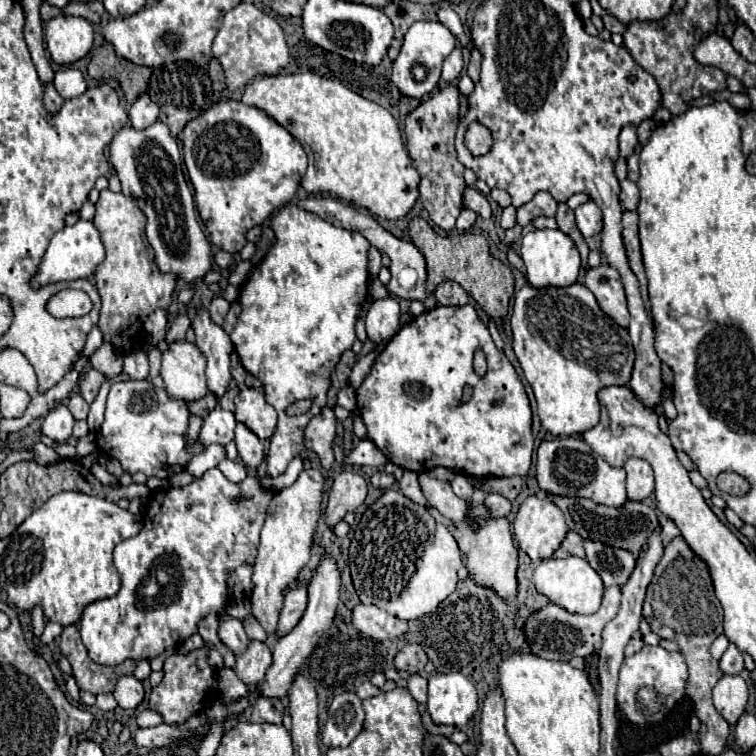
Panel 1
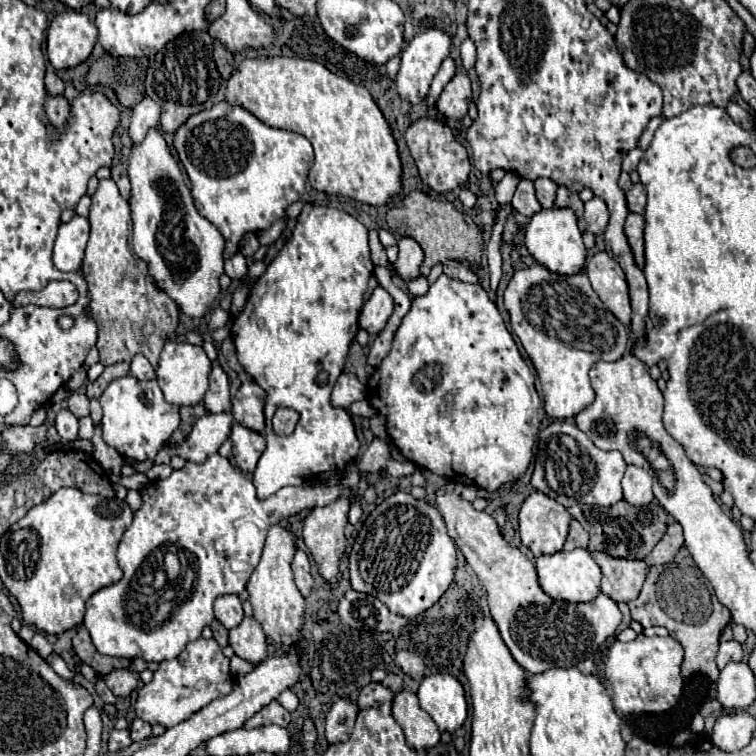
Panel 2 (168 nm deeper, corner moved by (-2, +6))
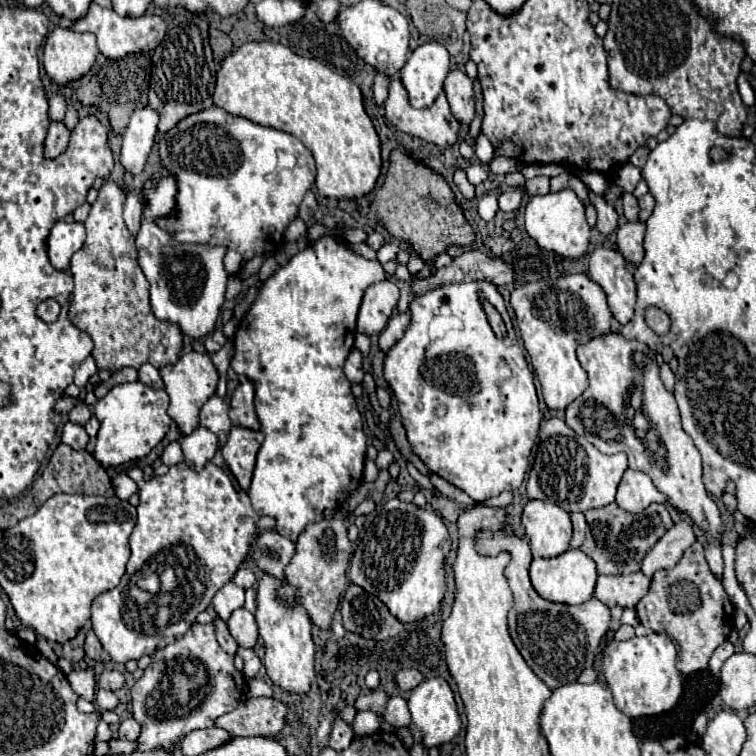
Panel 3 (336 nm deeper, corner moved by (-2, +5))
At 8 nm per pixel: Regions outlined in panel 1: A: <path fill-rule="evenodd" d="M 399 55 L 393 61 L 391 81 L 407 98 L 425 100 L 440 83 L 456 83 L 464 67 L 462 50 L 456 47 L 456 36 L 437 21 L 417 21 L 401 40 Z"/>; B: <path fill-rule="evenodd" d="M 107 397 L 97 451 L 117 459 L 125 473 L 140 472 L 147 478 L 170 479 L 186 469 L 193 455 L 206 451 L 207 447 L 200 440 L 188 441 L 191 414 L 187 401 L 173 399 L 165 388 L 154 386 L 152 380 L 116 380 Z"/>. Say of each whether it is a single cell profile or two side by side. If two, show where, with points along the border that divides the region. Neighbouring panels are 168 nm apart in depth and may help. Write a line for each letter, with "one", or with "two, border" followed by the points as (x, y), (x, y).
A: two, border (455, 46), (442, 63), (440, 82)
B: one

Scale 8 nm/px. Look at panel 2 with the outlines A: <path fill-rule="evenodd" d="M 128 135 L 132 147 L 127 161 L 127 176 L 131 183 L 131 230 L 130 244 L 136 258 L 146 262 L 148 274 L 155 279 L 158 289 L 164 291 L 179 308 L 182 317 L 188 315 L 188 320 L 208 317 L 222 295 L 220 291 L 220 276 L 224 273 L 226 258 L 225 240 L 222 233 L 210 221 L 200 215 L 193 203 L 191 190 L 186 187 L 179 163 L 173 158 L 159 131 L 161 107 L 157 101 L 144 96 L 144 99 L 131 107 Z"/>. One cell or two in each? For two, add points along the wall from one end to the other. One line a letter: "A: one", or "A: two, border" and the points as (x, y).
A: two, border (158, 128), (152, 128), (140, 141), (133, 144)

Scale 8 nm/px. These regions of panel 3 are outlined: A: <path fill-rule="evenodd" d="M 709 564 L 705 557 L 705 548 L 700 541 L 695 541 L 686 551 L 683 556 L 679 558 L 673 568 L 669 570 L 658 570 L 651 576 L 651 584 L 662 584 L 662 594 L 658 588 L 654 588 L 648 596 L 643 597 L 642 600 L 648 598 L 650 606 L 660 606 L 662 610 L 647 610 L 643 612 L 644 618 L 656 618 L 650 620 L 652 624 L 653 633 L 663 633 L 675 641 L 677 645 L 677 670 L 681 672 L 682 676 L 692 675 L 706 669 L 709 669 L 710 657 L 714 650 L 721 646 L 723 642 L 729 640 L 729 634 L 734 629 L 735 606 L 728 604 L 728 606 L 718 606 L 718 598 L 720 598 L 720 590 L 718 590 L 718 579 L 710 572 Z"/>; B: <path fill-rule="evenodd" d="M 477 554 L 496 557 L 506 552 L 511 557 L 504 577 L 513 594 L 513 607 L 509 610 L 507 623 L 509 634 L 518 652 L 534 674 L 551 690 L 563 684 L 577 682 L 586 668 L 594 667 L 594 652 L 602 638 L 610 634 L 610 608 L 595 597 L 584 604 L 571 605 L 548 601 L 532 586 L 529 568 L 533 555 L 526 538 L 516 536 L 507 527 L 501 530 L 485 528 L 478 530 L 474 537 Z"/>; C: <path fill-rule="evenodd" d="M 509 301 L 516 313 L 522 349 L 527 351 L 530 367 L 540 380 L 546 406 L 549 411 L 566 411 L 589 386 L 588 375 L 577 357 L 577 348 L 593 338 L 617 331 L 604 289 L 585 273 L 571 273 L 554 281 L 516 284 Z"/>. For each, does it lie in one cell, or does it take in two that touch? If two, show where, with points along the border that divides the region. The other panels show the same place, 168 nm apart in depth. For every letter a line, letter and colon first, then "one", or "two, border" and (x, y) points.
A: one
B: one
C: one

